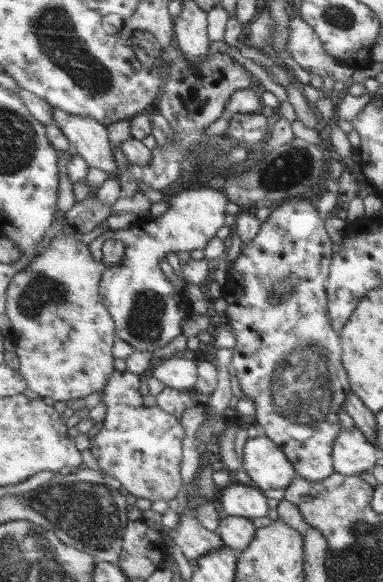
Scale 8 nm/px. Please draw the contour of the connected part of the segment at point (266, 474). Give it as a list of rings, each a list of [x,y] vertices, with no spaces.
[[[262,432],[247,439],[243,452],[243,469],[261,491],[286,489],[298,476],[286,454]]]

